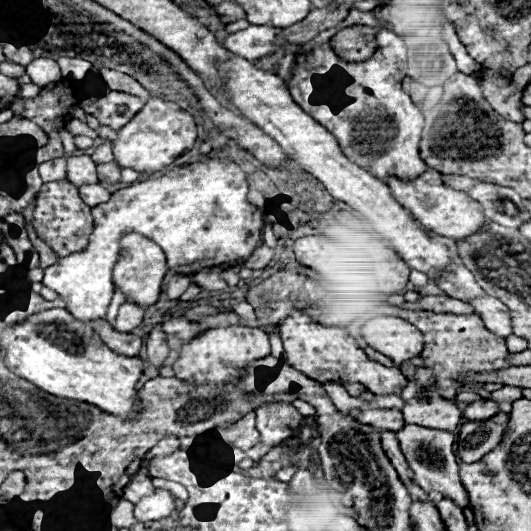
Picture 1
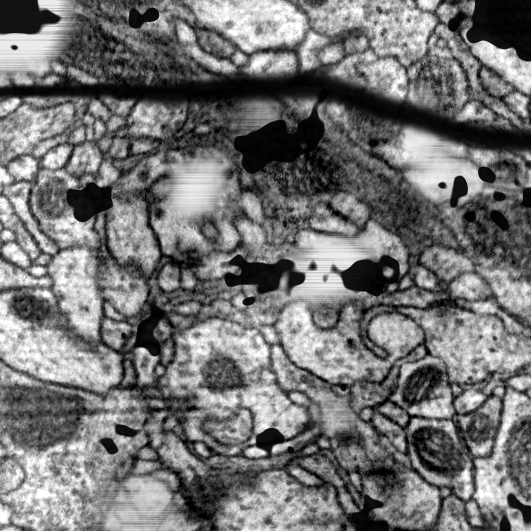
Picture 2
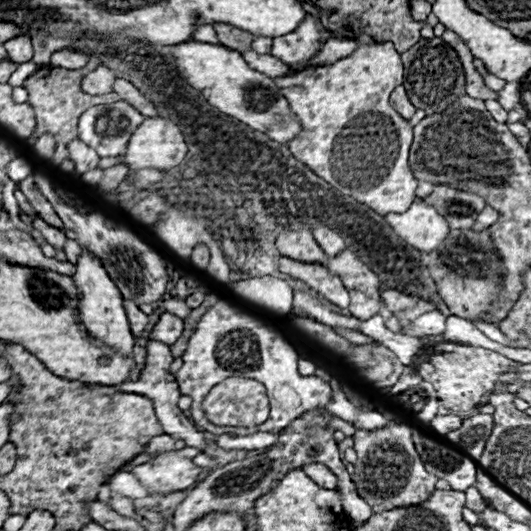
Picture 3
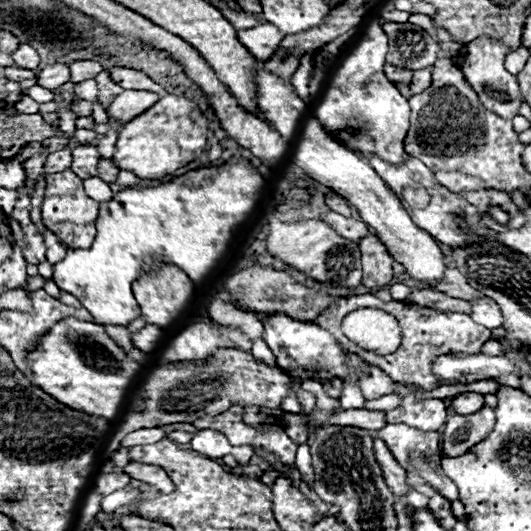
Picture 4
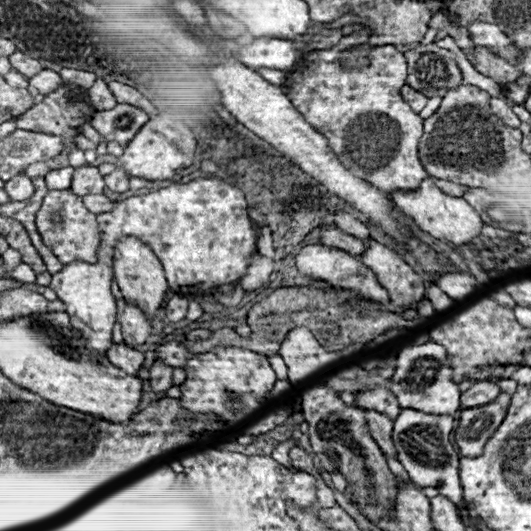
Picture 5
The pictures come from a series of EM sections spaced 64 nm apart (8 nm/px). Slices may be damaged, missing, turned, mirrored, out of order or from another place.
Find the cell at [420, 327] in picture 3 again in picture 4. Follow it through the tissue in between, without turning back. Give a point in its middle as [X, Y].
[486, 312]

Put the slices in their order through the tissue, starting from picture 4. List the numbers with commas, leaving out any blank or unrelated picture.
4, 1, 5, 2, 3

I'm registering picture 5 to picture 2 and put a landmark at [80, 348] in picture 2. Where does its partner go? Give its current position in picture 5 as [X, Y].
[91, 373]

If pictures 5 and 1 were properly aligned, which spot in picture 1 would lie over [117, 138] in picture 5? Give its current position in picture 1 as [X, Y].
[114, 128]

